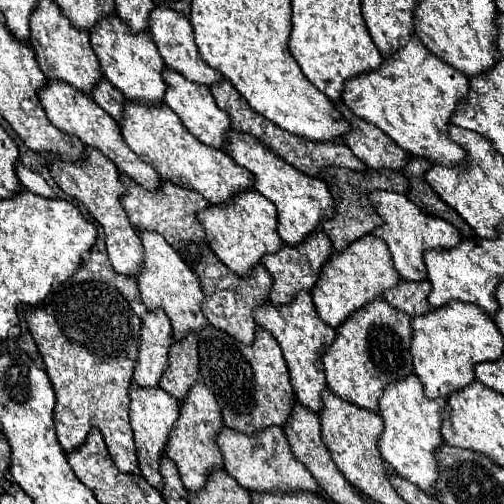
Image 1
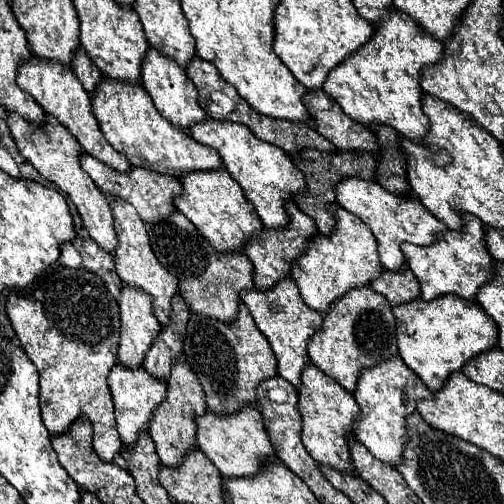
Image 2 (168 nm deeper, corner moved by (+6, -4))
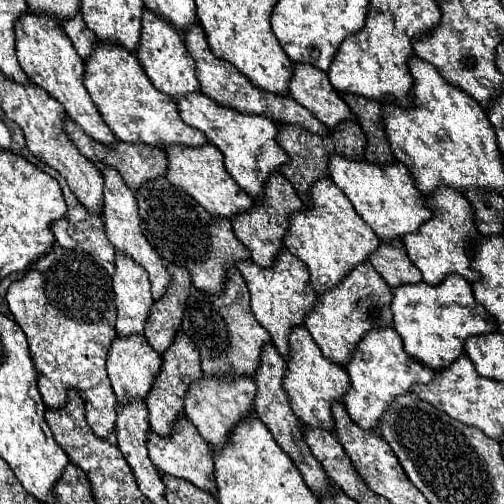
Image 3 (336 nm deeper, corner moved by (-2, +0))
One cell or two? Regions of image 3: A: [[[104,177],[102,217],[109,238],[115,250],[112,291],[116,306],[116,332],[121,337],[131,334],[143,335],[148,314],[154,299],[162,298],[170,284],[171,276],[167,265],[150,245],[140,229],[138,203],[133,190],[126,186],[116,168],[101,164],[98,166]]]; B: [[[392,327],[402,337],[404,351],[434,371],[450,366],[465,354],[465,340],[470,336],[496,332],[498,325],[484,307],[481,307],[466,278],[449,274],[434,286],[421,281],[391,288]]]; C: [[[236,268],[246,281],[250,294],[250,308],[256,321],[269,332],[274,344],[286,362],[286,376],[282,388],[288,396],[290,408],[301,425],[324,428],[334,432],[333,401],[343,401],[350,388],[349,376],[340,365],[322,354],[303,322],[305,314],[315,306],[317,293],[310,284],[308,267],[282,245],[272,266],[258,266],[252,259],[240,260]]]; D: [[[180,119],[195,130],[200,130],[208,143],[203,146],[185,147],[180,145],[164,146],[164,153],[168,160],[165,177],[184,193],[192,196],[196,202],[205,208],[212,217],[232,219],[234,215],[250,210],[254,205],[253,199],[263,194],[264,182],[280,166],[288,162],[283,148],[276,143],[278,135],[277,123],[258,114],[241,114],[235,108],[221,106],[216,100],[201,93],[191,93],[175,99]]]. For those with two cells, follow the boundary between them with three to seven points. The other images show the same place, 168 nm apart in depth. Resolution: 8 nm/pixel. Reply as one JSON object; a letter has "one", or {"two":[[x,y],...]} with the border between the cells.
{"A":{"two":[[117,251],[124,252],[145,271],[150,282],[150,292],[154,298]]},"B":"one","C":{"two":[[302,325],[299,324],[288,335],[287,359]]},"D":{"two":[[208,143],[210,142],[222,155],[223,165],[229,175],[253,198]]}}

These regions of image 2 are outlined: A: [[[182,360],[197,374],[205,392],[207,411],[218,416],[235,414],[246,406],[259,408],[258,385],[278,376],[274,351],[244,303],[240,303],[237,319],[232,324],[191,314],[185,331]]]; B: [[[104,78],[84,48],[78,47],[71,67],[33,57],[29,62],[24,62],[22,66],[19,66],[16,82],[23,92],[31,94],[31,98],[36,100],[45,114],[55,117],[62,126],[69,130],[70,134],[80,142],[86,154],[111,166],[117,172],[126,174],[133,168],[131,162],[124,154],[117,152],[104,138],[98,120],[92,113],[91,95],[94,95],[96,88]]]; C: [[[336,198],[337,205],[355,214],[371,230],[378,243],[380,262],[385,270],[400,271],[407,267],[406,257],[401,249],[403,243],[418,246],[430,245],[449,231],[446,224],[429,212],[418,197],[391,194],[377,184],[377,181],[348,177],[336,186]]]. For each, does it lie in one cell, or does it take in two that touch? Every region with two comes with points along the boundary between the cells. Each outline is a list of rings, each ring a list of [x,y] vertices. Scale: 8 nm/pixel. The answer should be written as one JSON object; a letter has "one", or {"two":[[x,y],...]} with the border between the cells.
{"A":"one","B":{"two":[[71,67],[80,84],[91,94]]},"C":"one"}

